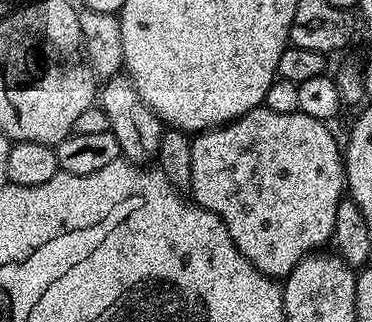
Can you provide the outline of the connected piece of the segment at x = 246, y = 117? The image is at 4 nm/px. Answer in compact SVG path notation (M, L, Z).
M261 108L252 110L249 114L243 114L241 118L227 122L225 126L217 126L214 130L203 131L191 139L190 180L192 181L192 189L190 194L195 205L217 214L222 220L222 224L226 224L226 232L230 232L230 240L234 240L238 252L242 252L242 256L246 256L246 260L250 260L250 264L254 264L254 268L260 274L265 274L270 279L283 280L287 278L288 273L303 258L317 253L321 248L327 247L324 245L329 245L332 242L334 216L338 216L338 204L346 194L346 179L344 177L341 143L336 143L335 136L327 130L328 128L325 123L318 121L314 116L306 116L299 112L283 114L282 112Z

